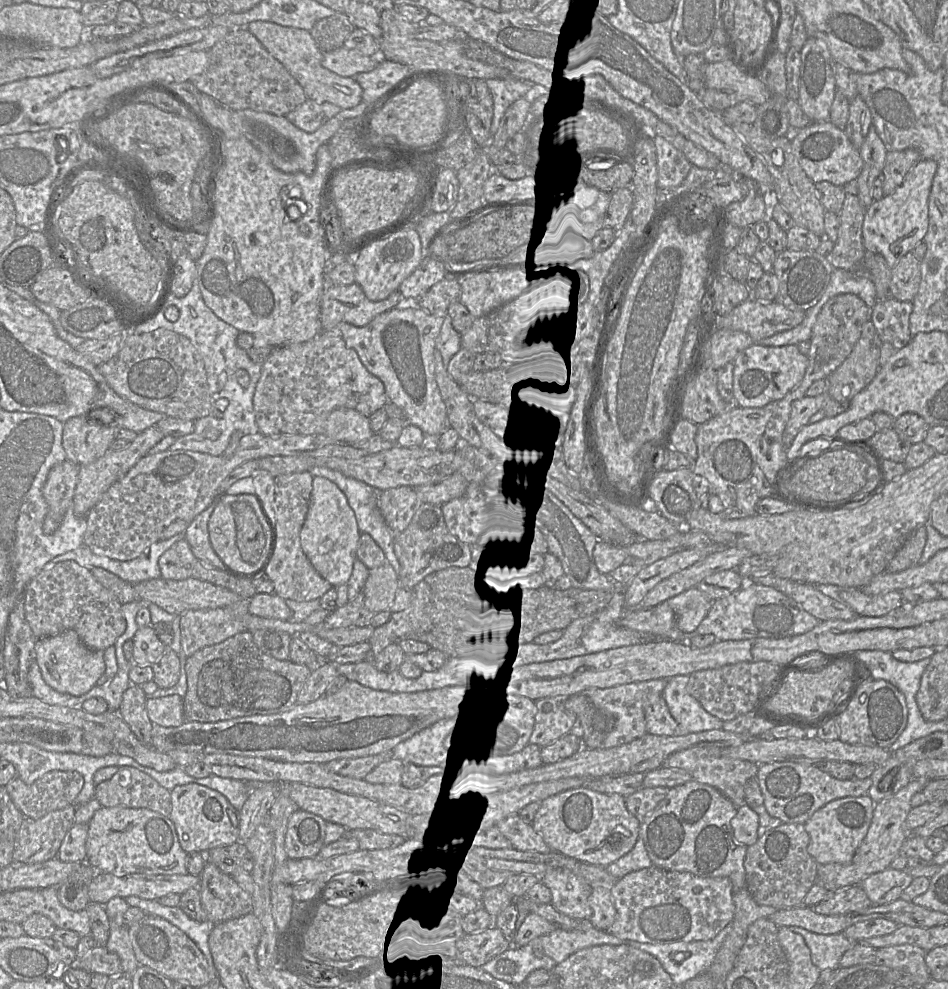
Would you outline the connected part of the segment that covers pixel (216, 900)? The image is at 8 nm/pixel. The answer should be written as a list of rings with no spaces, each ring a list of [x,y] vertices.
[[[206,860],[199,877],[201,904],[207,920],[217,924],[253,911],[252,896],[213,863]]]

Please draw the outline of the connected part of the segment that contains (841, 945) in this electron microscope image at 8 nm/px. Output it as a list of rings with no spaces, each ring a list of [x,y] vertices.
[[[789,926],[789,928],[804,938],[810,949],[813,964],[823,973],[831,972],[840,967],[841,957],[855,944],[846,937],[844,932],[825,935],[798,926]]]

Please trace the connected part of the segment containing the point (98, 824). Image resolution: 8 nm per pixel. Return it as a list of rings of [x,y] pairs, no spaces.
[[[101,807],[88,822],[86,862],[96,872],[125,876],[131,874],[185,875],[187,853],[182,849],[173,822],[145,808]]]

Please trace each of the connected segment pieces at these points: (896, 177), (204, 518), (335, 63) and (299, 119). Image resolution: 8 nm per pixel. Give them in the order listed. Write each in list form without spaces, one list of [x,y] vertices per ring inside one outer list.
[[[912,148],[887,152],[884,168],[881,173],[883,195],[892,194],[902,184],[906,174],[920,159],[919,152]]]
[[[213,502],[189,523],[185,530],[185,540],[190,545],[196,558],[203,564],[224,571],[225,564],[213,550],[208,532],[208,521],[216,505],[217,503]]]
[[[342,46],[324,52],[322,65],[339,76],[354,78],[358,73],[371,71],[382,60],[384,56],[380,50],[373,56],[366,56],[358,50]]]
[[[311,99],[287,113],[285,117],[299,129],[311,133],[336,116],[341,108],[329,103],[317,103]]]

